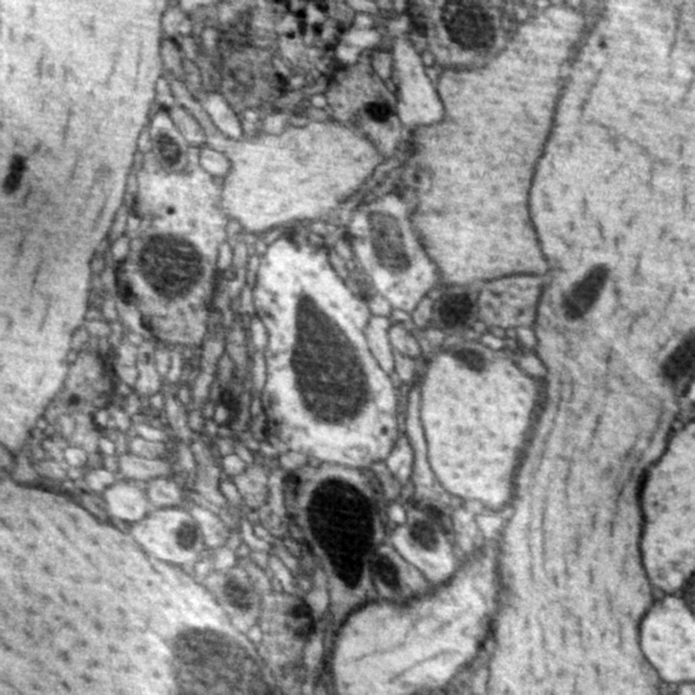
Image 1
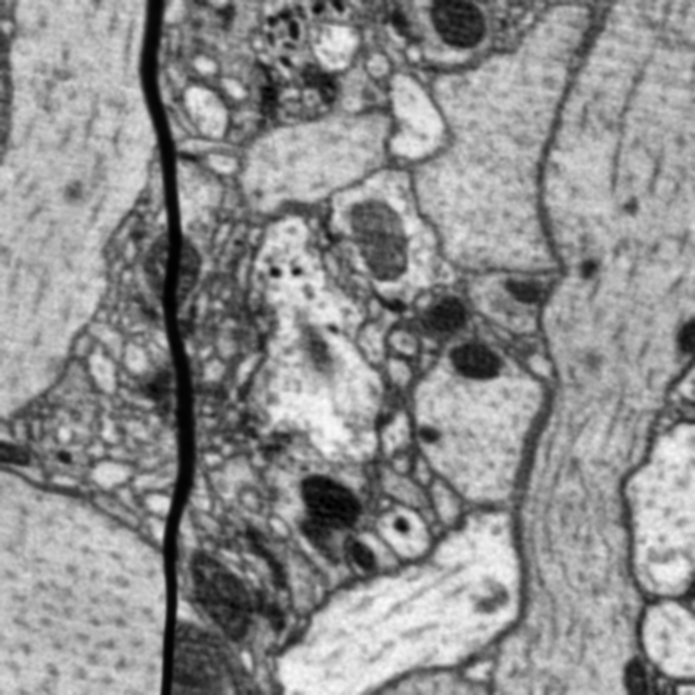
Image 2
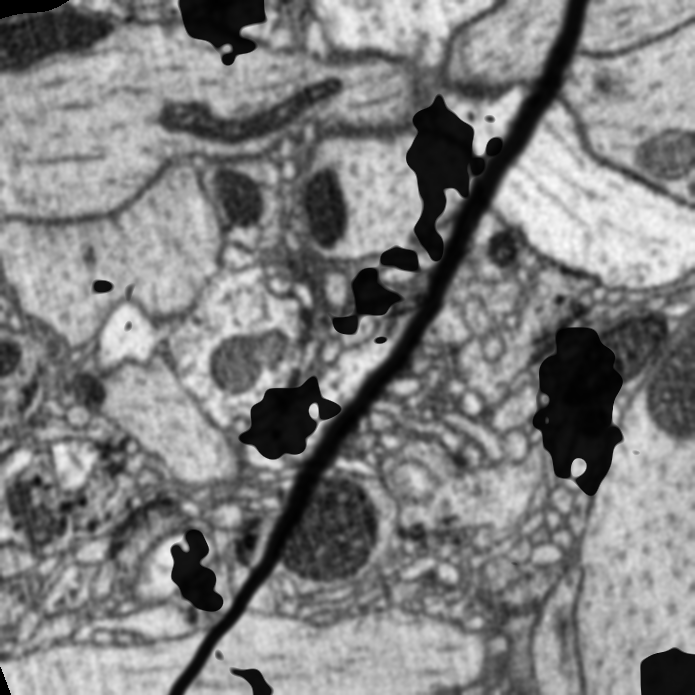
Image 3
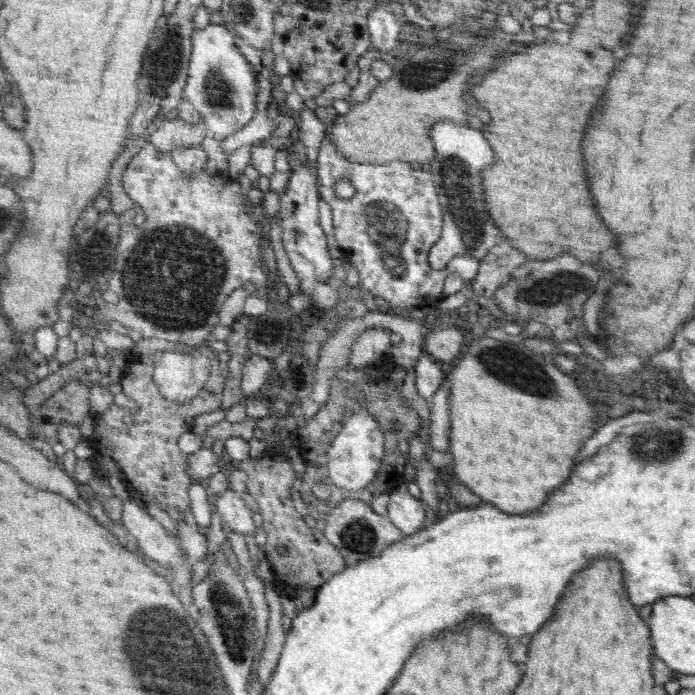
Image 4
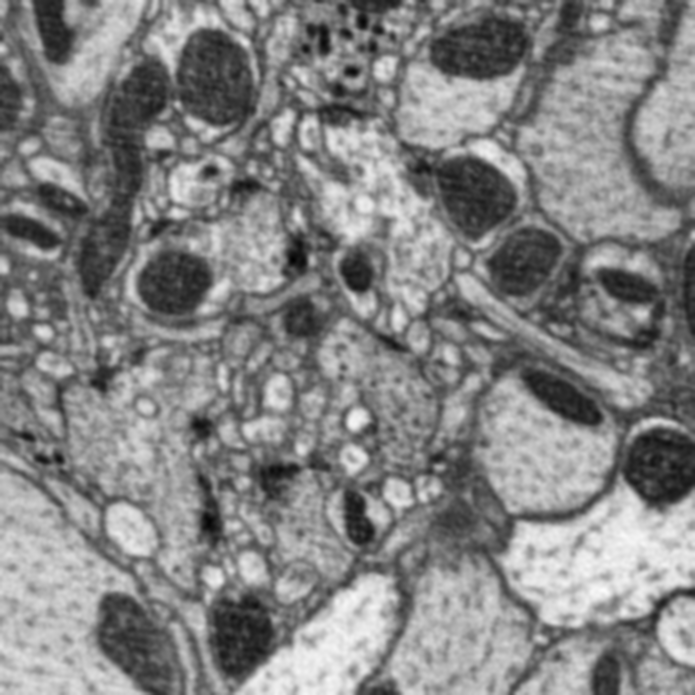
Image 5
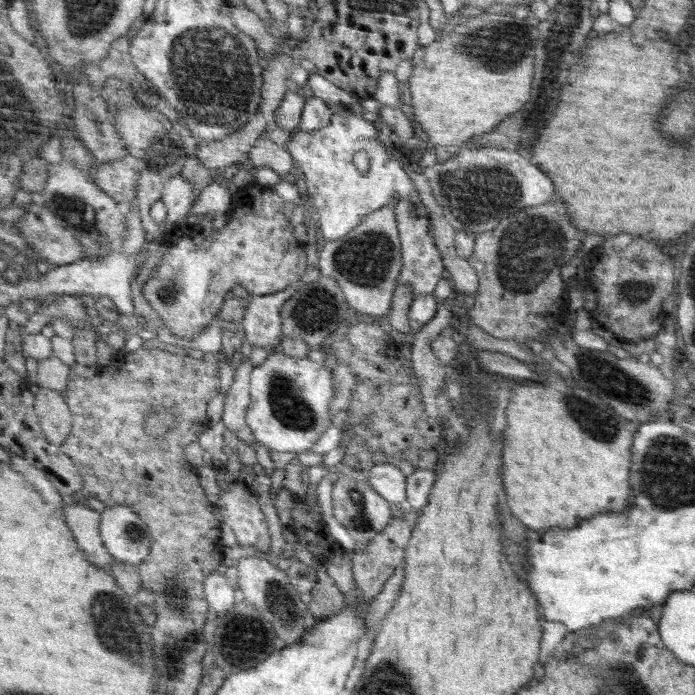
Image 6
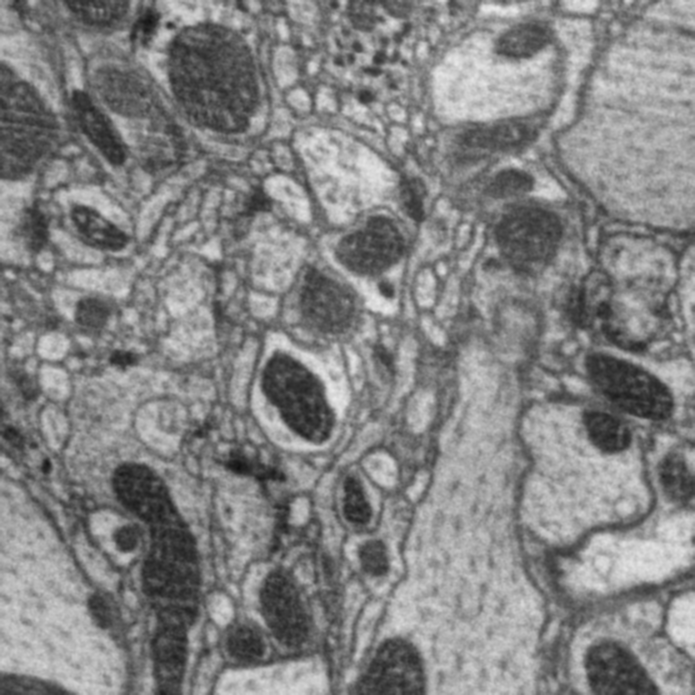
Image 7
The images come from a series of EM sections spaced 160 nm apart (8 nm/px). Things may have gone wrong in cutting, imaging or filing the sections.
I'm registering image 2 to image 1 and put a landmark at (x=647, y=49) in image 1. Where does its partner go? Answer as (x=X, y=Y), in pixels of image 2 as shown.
(x=641, y=49)

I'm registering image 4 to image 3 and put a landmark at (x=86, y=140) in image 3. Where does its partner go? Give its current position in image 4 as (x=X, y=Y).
(x=640, y=174)

